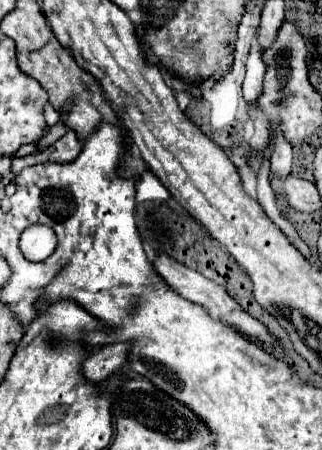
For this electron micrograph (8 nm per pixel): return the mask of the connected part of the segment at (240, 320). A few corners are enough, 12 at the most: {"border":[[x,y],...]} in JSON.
{"border":[[167,254],[153,258],[161,278],[245,336],[279,346],[223,286]]}

